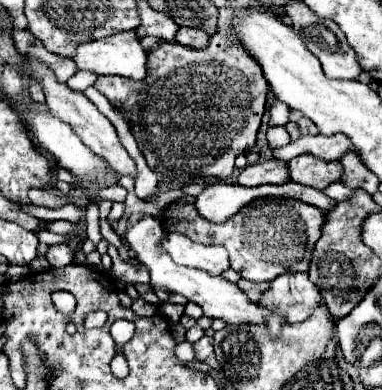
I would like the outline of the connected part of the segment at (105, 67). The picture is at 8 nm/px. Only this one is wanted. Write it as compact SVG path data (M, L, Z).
M121 31L99 41L77 45L71 57L81 71L95 75L123 75L131 79L145 77L147 53L133 31Z

